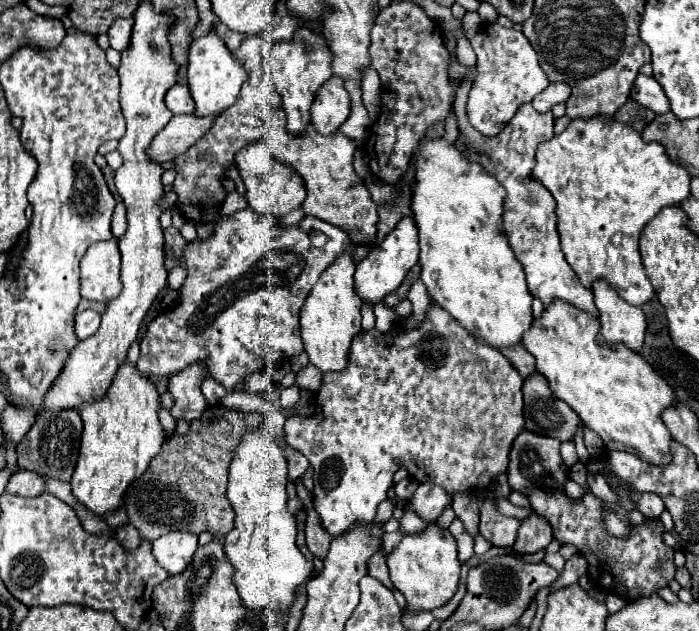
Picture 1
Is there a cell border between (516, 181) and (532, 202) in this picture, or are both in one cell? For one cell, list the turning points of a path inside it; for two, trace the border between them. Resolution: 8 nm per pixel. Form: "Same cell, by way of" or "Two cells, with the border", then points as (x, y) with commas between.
Same cell, by way of (522, 191)

